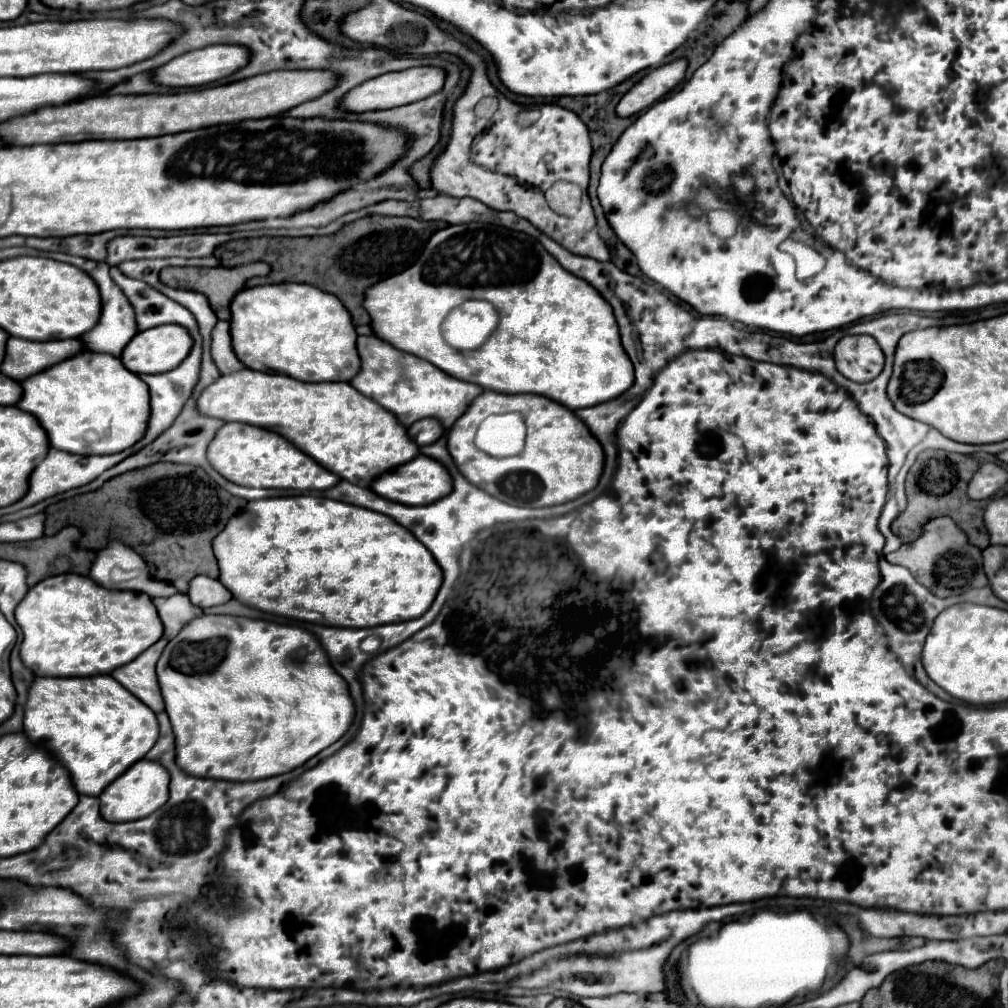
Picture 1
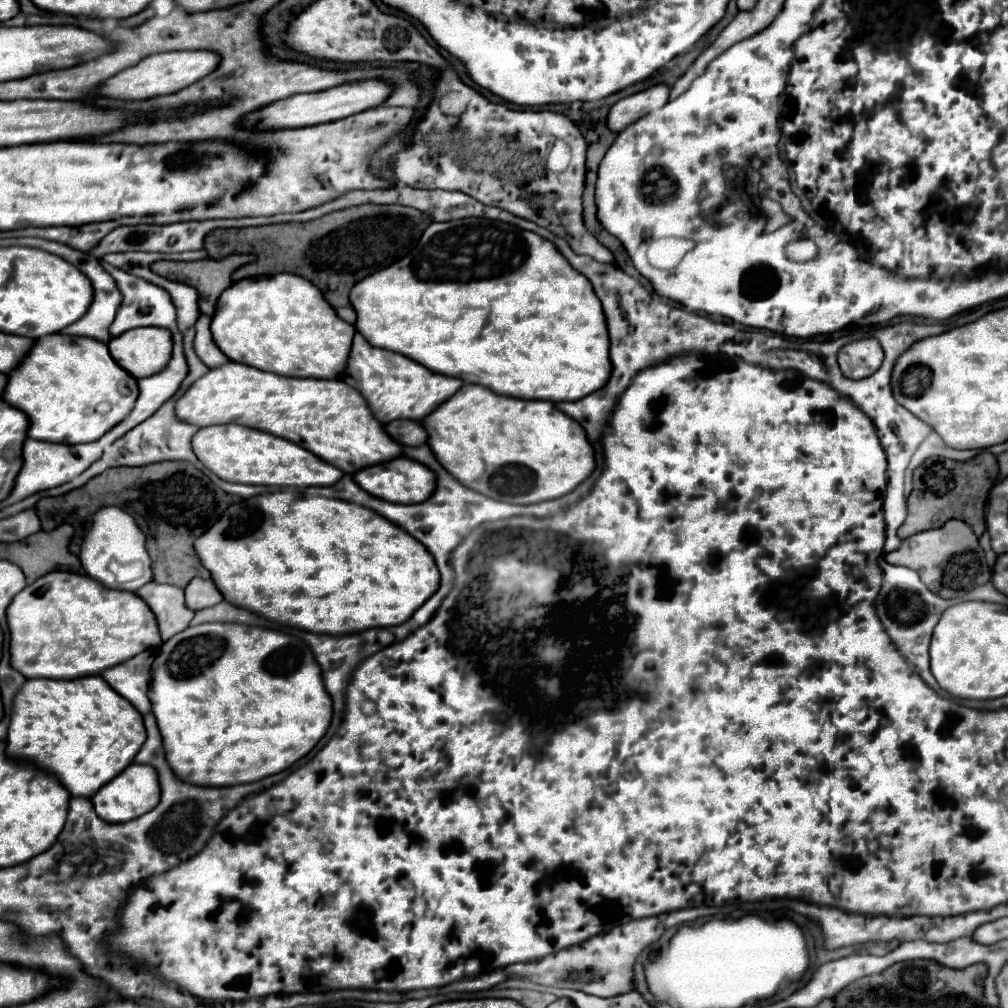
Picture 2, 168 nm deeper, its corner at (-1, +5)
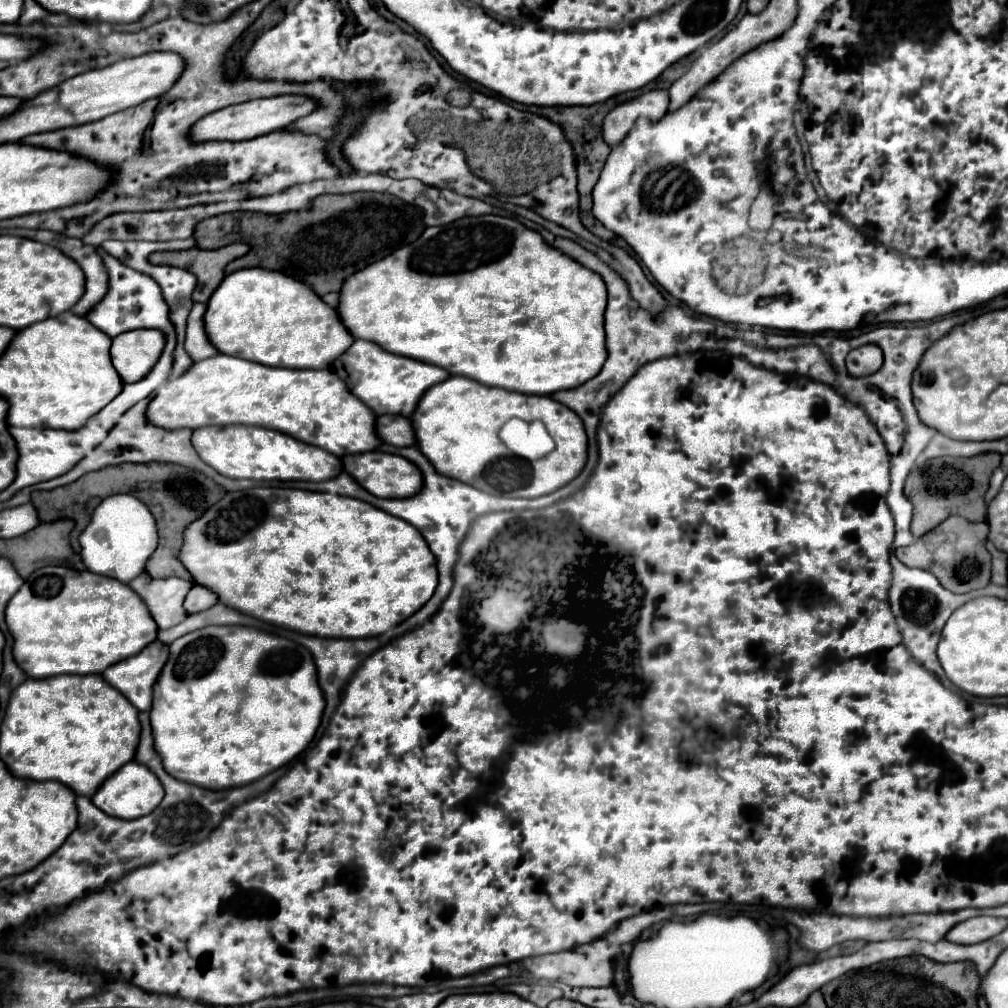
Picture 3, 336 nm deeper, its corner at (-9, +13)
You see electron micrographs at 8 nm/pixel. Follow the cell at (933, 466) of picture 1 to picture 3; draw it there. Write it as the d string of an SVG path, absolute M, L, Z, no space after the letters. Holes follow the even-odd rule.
M979 454L973 458L951 458L941 456L925 462L925 466L911 470L905 482L905 496L913 504L913 536L921 538L925 532L933 530L951 514L959 514L967 520L983 522L987 516L985 506L985 492L989 488L989 478L995 470L995 460L999 454Z

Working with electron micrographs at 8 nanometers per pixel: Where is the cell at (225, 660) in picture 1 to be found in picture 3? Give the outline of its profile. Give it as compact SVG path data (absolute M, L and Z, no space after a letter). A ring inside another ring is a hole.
M207 626L207 628L195 630L191 634L185 634L185 636L177 638L169 648L171 648L169 660L163 666L163 670L161 670L161 674L155 682L155 688L153 688L151 730L153 730L153 746L157 750L157 754L161 756L163 768L173 778L177 778L181 782L197 784L201 788L209 788L209 790L239 788L239 786L251 784L251 782L267 776L269 772L277 770L279 766L291 762L313 740L313 736L319 728L319 722L321 722L325 698L323 698L323 692L317 684L317 670L315 670L313 658L307 652L307 648L303 648L303 646L299 646L299 644L287 640L287 638L273 636L273 634L267 634L267 632L259 632L257 628L247 628L247 626Z

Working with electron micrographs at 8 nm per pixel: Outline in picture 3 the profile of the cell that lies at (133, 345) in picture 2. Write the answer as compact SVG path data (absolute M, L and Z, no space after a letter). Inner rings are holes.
M131 330L113 338L111 360L123 384L137 382L161 356L165 336L159 330Z

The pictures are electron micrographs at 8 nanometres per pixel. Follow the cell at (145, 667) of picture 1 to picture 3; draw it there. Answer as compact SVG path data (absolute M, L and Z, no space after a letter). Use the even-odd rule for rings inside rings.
M151 642L139 654L109 666L103 672L103 680L117 688L137 710L149 710L153 700L153 684L167 656L167 644Z

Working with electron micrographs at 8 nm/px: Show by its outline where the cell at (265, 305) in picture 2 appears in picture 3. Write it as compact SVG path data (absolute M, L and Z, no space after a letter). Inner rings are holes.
M237 270L219 284L207 302L205 332L211 344L227 356L281 368L329 368L353 344L337 312L305 284L275 270Z

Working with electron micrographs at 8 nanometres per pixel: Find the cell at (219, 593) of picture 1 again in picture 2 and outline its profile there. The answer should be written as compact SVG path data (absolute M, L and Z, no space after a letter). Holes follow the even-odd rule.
M193 578L185 588L185 604L191 610L201 610L215 606L223 600L219 588L213 584L211 578Z

